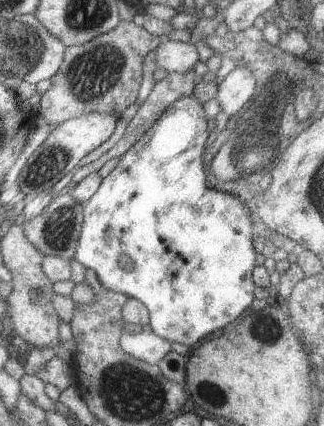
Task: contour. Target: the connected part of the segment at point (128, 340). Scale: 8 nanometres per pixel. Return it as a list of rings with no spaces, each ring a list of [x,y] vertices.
[[[143,331],[140,334],[125,332],[122,344],[132,356],[155,365],[160,364],[173,351],[173,344],[156,331]]]

